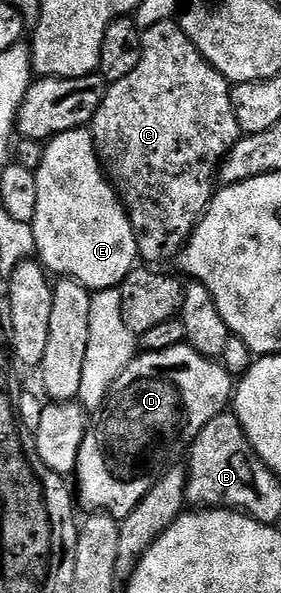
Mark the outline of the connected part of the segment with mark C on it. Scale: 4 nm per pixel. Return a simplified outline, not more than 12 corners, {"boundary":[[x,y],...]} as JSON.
{"boundary":[[173,19],[89,130],[147,265],[177,257],[240,138]]}

